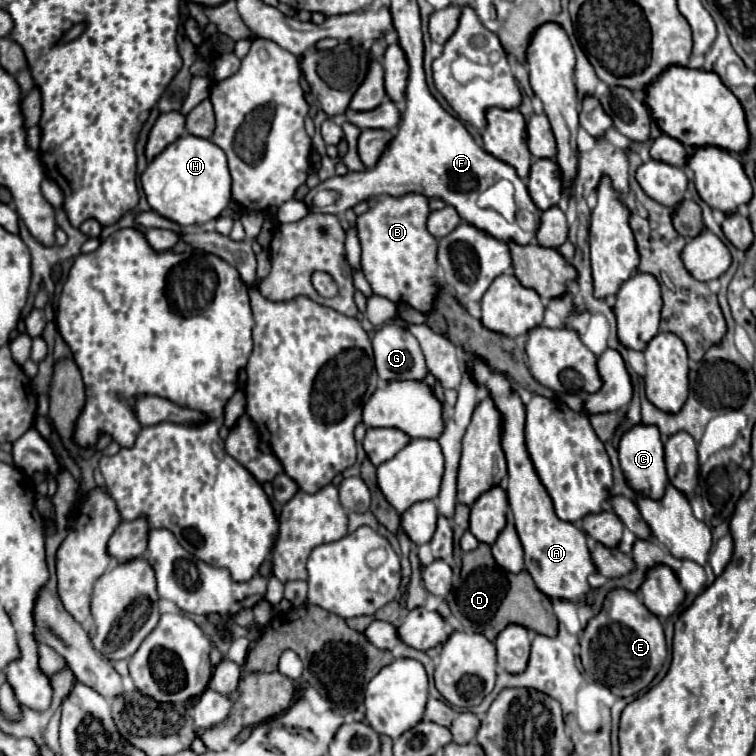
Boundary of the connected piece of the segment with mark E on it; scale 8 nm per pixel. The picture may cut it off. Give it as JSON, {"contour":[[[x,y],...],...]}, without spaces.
{"contour":[[[614,589],[606,595],[600,613],[588,621],[580,647],[586,675],[618,697],[632,697],[646,689],[666,659],[662,623],[646,609],[640,597],[628,589]]]}

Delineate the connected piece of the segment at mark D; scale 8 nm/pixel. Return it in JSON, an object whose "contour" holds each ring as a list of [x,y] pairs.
{"contour":[[[480,543],[478,549],[468,551],[462,555],[462,585],[452,589],[446,597],[446,603],[450,605],[452,613],[462,619],[466,617],[464,625],[468,625],[472,631],[484,633],[490,641],[496,639],[496,635],[510,623],[522,625],[526,629],[534,629],[536,633],[544,635],[556,635],[558,619],[552,611],[552,601],[546,597],[538,587],[534,585],[532,577],[522,571],[520,575],[504,571],[492,557],[490,545]]]}

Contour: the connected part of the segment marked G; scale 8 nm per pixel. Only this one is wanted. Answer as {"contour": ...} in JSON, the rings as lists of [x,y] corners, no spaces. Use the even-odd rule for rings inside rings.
{"contour":[[[398,323],[382,325],[374,337],[374,361],[382,381],[390,379],[424,379],[428,367],[420,345],[412,333]]]}

